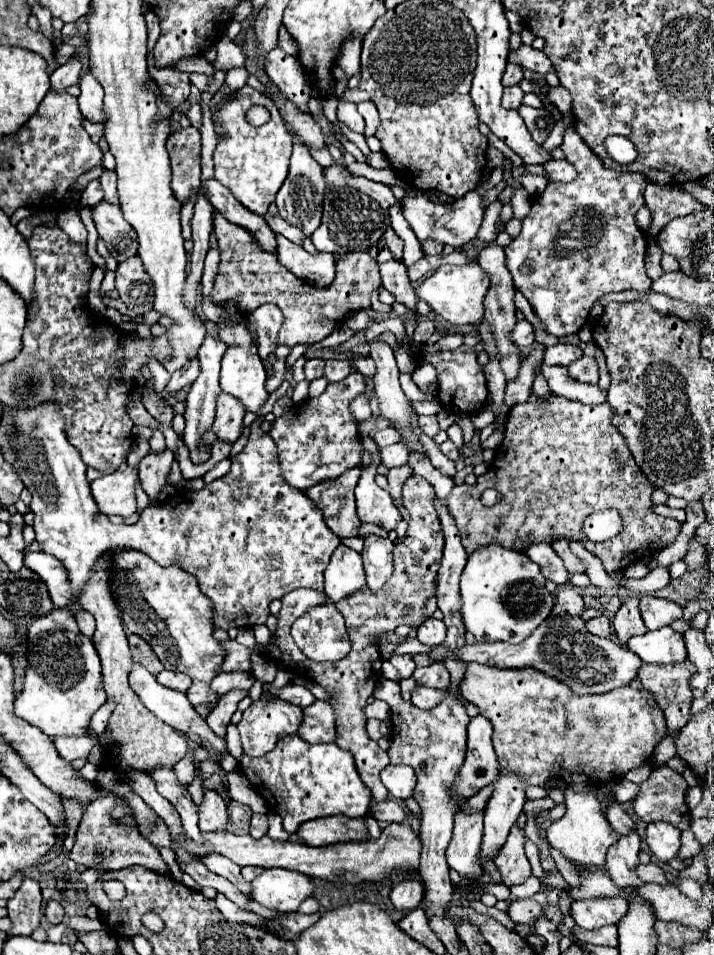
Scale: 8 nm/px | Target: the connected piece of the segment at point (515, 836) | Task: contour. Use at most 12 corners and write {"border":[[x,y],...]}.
{"border":[[514,825],[496,857],[506,887],[530,875],[524,831]]}

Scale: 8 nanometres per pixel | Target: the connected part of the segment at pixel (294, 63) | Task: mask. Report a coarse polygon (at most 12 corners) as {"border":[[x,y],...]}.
{"border":[[266,53],[266,73],[302,111],[312,89],[296,57]]}

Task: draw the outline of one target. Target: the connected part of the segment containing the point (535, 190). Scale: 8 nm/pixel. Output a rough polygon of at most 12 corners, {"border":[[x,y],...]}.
{"border":[[524,173],[522,185],[534,197],[546,189],[544,175]]}

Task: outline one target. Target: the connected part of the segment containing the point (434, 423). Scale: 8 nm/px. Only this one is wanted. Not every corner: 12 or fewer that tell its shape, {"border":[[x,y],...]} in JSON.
{"border":[[436,415],[418,417],[424,433],[434,437],[440,431]]}

